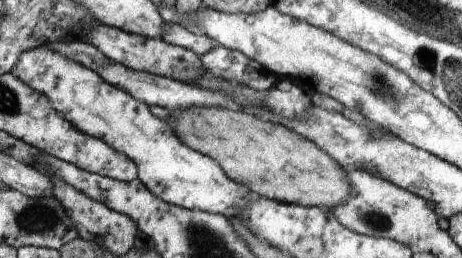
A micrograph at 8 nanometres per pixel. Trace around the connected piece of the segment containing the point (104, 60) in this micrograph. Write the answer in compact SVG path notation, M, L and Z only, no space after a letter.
M71 40L71 42L47 42L45 44L49 50L81 64L81 66L89 67L89 70L93 70L95 74L101 75L102 79L105 79L105 82L111 84L119 90L128 91L130 95L133 95L133 98L140 99L141 102L148 103L149 106L163 106L167 108L169 112L173 110L183 110L183 108L191 108L191 106L223 106L231 110L241 110L239 104L235 104L231 98L227 98L225 94L221 92L213 92L213 90L203 90L199 86L191 86L190 84L185 83L184 81L176 81L175 79L165 78L151 74L149 72L137 71L130 68L127 68L123 64L119 64L110 58L107 58L103 52L97 50L95 46L91 44Z

